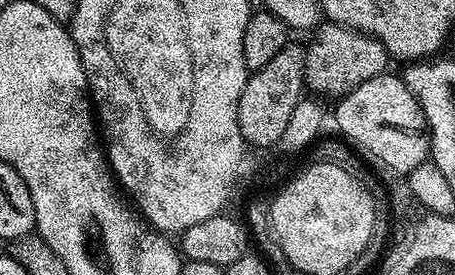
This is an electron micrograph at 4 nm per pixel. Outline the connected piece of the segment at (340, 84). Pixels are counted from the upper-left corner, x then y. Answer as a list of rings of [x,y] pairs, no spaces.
[[[324,23],[315,30],[312,42],[307,42],[304,54],[306,67],[304,79],[309,86],[325,89],[328,93],[343,95],[354,87],[366,83],[366,79],[374,79],[389,68],[390,54],[376,37],[369,33],[360,33],[357,29],[347,29],[344,25]]]

